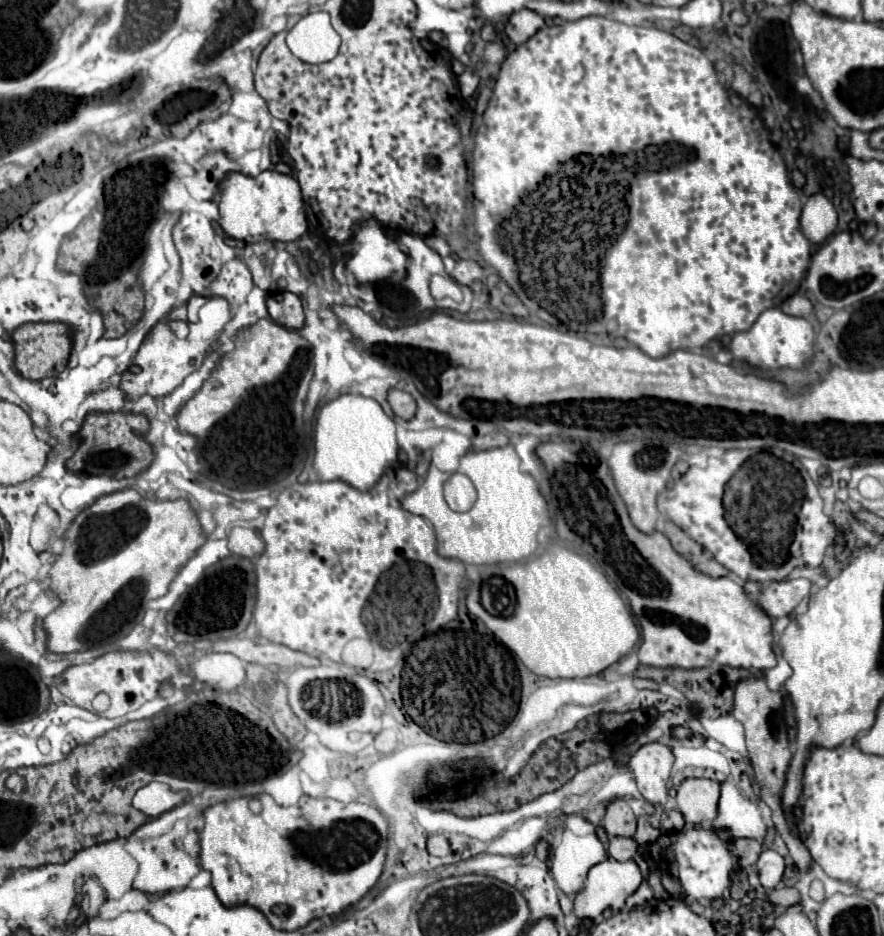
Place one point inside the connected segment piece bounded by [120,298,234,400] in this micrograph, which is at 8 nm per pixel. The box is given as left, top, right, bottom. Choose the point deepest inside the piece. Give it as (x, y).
(164, 360)

